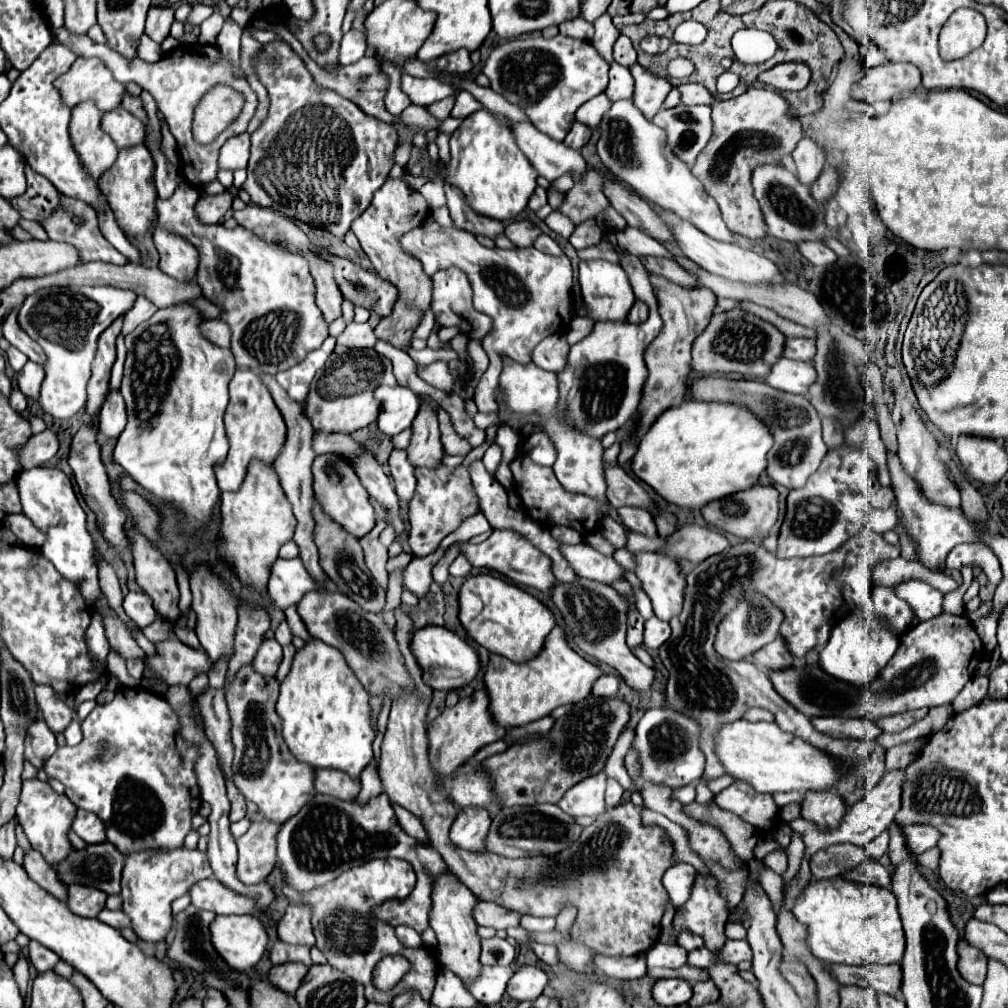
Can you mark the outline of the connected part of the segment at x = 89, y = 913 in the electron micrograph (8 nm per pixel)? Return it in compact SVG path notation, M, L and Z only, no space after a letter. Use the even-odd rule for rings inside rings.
M69 886L67 906L73 914L83 918L97 918L97 914L105 908L107 894L101 894L101 890L83 888L83 886Z

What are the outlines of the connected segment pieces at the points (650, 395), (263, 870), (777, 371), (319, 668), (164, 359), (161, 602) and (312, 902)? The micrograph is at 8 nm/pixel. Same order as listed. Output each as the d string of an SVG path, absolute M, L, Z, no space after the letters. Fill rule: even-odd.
M649 274L649 282L655 288L663 328L645 350L645 364L647 364L649 376L643 386L643 400L639 404L645 430L657 420L657 416L663 410L679 406L683 402L685 392L687 392L685 380L691 372L689 370L689 348L693 344L693 338L697 338L697 334L701 334L701 330L705 330L705 326L709 324L709 318L715 308L715 300L717 300L715 294L705 286L695 286L695 288L679 286L659 274Z
M253 820L251 828L237 838L239 862L237 874L245 884L261 884L277 864L275 834L279 826L265 820Z
M779 358L773 366L771 372L765 376L765 384L789 392L789 394L801 394L805 396L809 386L813 384L817 372L809 362L803 360L789 360L789 358Z
M321 640L307 642L305 648L295 654L291 672L281 684L277 714L281 716L283 740L289 752L299 762L305 762L313 768L343 770L355 780L359 780L361 772L371 764L375 730L371 726L371 716L369 716L369 694L365 692L361 682L355 678L355 674L349 670L343 654L339 654L339 650L333 650L331 646L325 646Z
M175 304L157 310L125 338L127 360L121 394L127 404L129 420L113 452L113 460L153 496L159 508L171 508L177 514L177 528L189 538L195 538L205 530L221 494L215 482L215 466L223 464L227 456L229 444L223 416L229 404L229 382L237 370L231 350L205 340L197 330L199 324L201 316L193 306Z
M133 534L131 550L135 558L137 584L151 596L157 614L175 626L181 612L177 608L179 590L173 568L163 558L163 554L141 534Z
M377 858L343 872L341 876L327 882L325 886L319 886L307 892L297 892L283 880L283 894L289 900L289 904L307 906L311 910L313 934L317 938L315 946L325 954L329 966L333 966L335 970L343 972L345 976L365 986L365 998L369 1002L391 1004L397 994L419 992L421 998L427 1004L431 1004L435 978L439 974L437 968L441 968L439 960L435 960L437 956L433 956L427 946L419 946L419 948L405 946L397 938L395 928L375 916L377 906L383 906L383 902L387 900L407 898L413 886L415 886L415 872L413 872L413 866L409 866L409 862L399 858ZM387 954L407 956L411 962L411 970L403 976L403 980L391 992L379 992L371 984L371 972L375 964Z

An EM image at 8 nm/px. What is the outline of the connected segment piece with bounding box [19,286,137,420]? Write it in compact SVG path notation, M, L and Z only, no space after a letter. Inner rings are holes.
M51 286L25 298L19 310L19 324L47 354L45 380L39 394L39 406L47 414L57 420L69 420L85 408L97 338L117 316L133 306L135 298L131 290L113 286Z

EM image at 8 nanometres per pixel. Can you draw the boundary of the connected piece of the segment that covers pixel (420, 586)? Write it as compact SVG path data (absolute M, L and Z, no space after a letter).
M437 550L435 554L429 554L425 558L413 558L409 562L409 566L405 568L403 576L405 576L405 588L409 592L413 592L417 598L423 598L429 592L429 586L433 584L431 578L431 570L437 564L437 560L443 556L445 550Z

